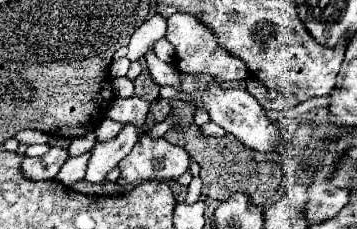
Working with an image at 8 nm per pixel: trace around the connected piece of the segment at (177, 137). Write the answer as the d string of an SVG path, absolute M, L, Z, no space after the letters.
M190 126L188 130L180 132L176 128L168 130L164 138L174 144L184 148L198 164L200 164L200 178L202 178L202 194L226 202L230 200L236 192L242 192L248 196L252 204L264 204L268 198L276 194L276 188L282 182L282 166L278 162L254 162L252 150L246 148L242 142L238 142L234 136L224 134L220 138L206 138L198 132L198 126Z

